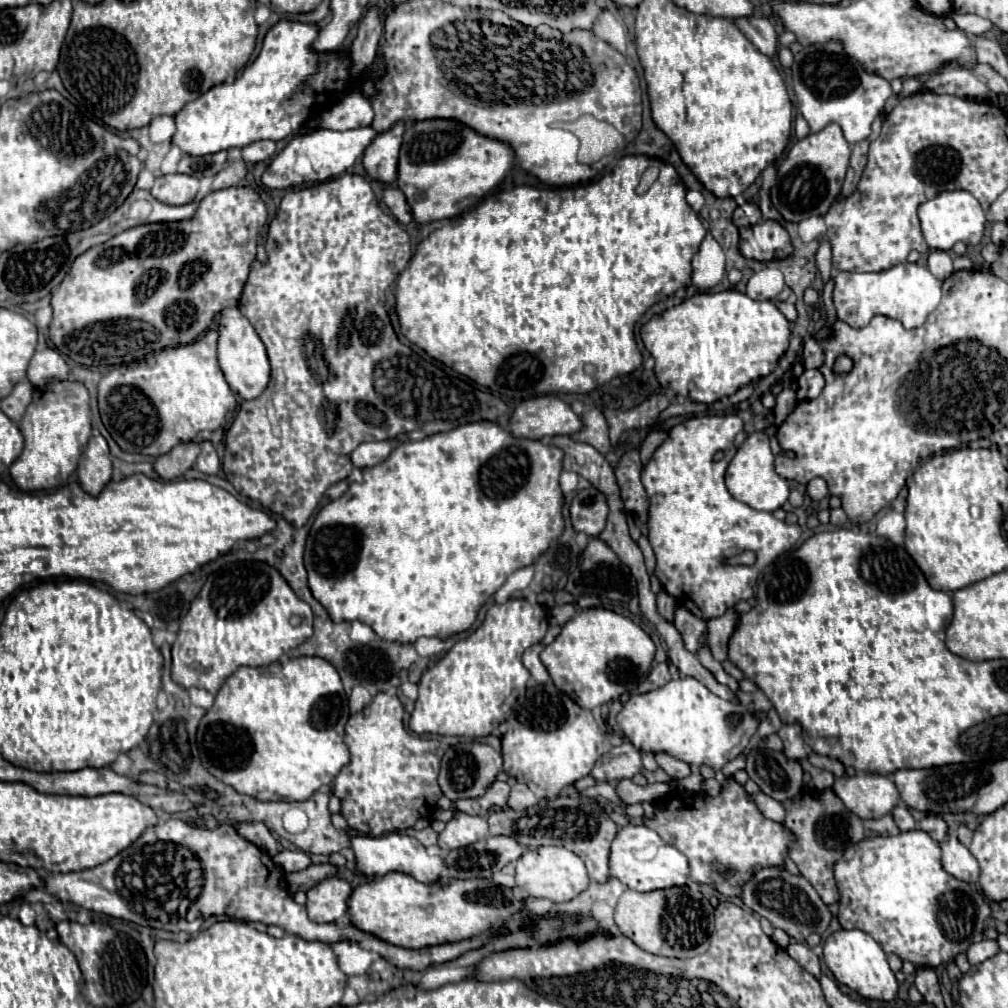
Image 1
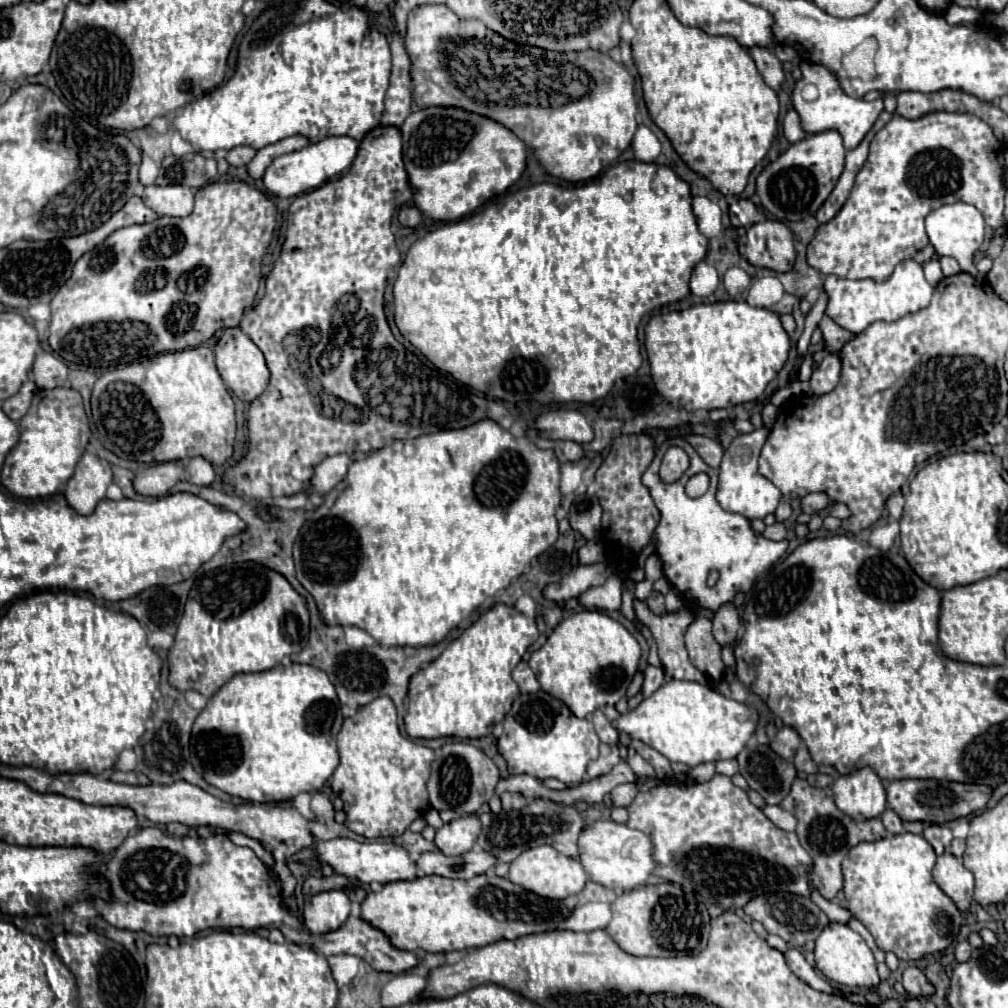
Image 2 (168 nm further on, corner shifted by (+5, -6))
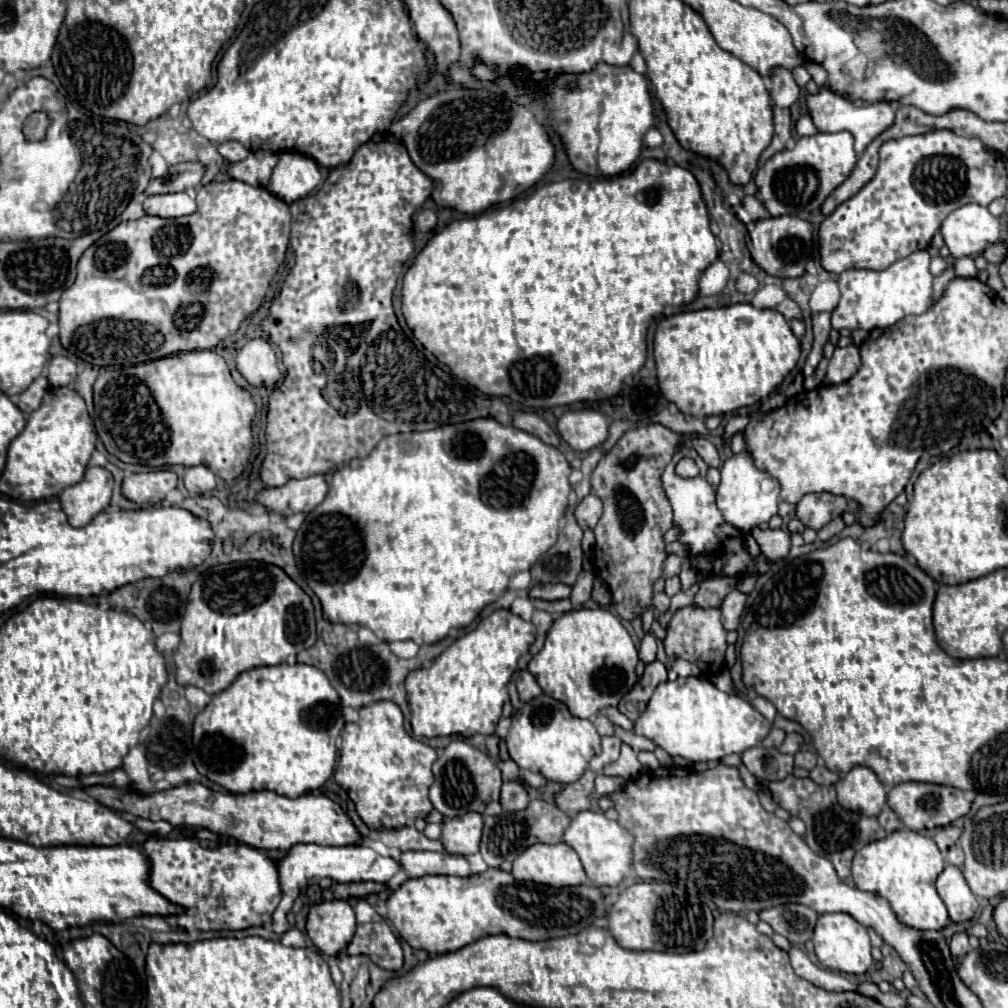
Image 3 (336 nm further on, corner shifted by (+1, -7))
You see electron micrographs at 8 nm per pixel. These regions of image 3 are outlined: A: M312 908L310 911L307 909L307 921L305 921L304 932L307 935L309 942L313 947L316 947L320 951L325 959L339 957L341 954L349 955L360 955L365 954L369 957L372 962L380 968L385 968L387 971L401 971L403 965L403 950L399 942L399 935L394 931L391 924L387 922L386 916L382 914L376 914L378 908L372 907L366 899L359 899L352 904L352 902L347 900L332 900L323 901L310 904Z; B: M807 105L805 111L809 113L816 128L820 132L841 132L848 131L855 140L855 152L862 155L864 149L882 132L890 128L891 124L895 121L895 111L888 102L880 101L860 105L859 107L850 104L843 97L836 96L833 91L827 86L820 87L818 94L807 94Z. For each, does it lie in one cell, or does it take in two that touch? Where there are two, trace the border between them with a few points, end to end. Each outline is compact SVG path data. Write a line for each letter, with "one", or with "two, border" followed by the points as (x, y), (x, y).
A: two, border (354, 904), (352, 908), (356, 927), (351, 940), (343, 951), (344, 953)
B: one

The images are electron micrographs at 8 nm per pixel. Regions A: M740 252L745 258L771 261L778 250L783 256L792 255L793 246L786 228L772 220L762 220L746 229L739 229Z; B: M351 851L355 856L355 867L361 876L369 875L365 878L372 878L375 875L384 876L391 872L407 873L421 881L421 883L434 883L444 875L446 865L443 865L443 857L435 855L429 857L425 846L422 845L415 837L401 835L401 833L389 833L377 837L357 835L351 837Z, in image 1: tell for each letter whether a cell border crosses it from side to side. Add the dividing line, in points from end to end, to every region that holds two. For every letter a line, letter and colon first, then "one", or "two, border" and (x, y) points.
A: one
B: one

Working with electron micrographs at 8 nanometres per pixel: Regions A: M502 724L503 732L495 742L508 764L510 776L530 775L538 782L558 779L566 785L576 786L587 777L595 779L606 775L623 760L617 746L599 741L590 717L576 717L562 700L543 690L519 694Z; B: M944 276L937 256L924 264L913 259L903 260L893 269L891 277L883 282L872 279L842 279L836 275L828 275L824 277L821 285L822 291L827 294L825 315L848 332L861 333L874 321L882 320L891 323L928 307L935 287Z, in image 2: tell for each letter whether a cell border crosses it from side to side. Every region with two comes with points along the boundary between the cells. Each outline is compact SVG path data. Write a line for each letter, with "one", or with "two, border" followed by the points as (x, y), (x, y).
A: two, border (601, 743), (598, 747), (598, 755), (586, 767), (586, 777)
B: two, border (923, 264), (923, 275), (934, 288)

